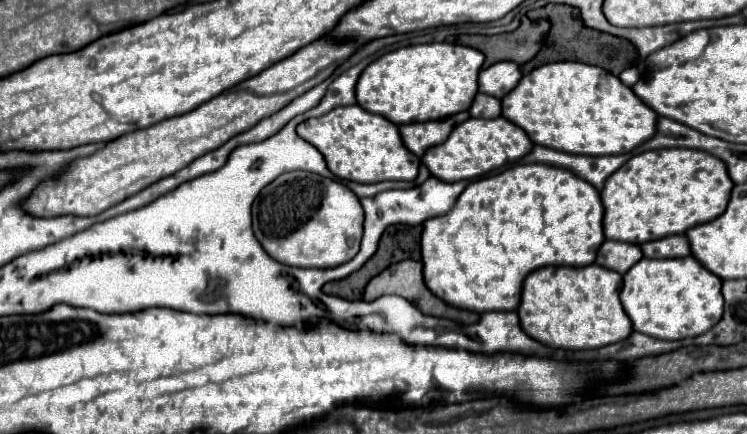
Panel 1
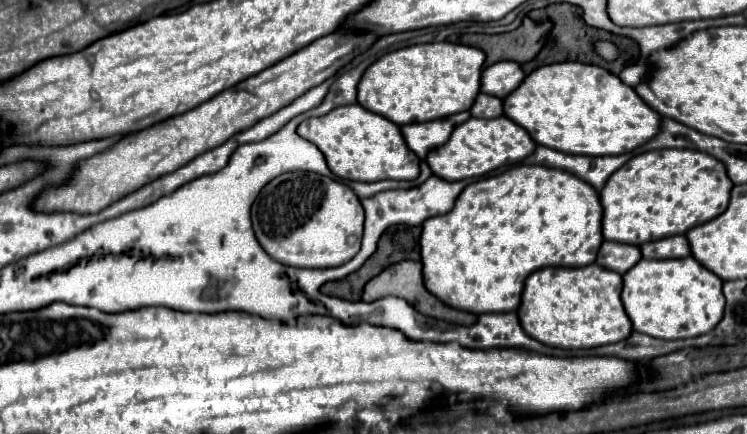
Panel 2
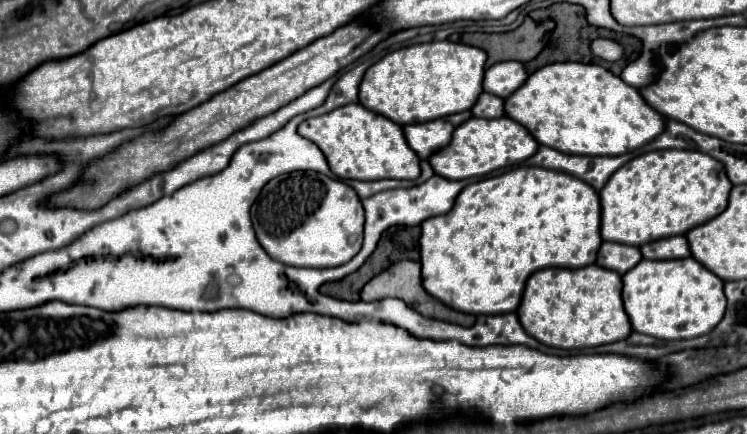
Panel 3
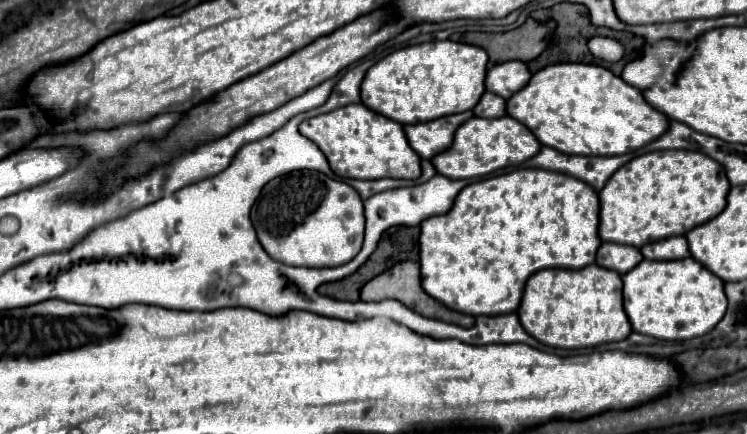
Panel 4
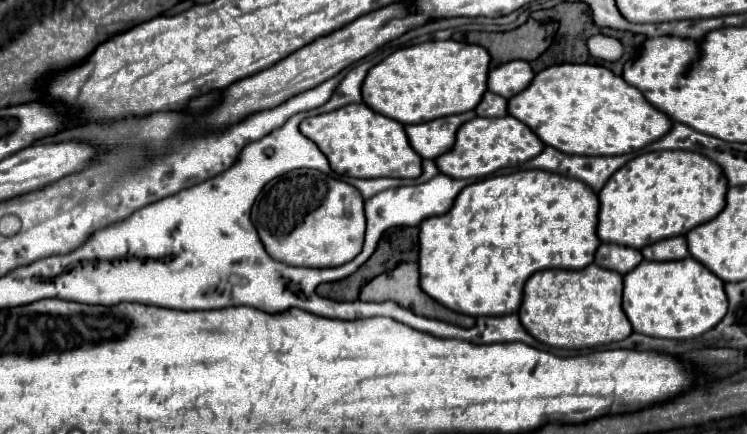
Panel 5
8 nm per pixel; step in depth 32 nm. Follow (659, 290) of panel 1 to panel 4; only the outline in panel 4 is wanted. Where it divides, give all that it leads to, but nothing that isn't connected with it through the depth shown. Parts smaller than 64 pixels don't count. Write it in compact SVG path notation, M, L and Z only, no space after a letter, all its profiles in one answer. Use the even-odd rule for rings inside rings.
M642 260L624 280L624 310L632 330L660 340L690 340L710 332L726 312L724 282L698 260Z

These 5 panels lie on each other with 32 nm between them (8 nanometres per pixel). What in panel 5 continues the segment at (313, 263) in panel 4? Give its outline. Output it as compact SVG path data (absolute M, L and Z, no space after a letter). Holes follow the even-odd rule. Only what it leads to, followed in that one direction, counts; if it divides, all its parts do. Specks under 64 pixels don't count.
M292 170L268 182L252 206L252 222L266 252L288 266L332 268L354 260L364 242L364 200L360 192L318 170Z

